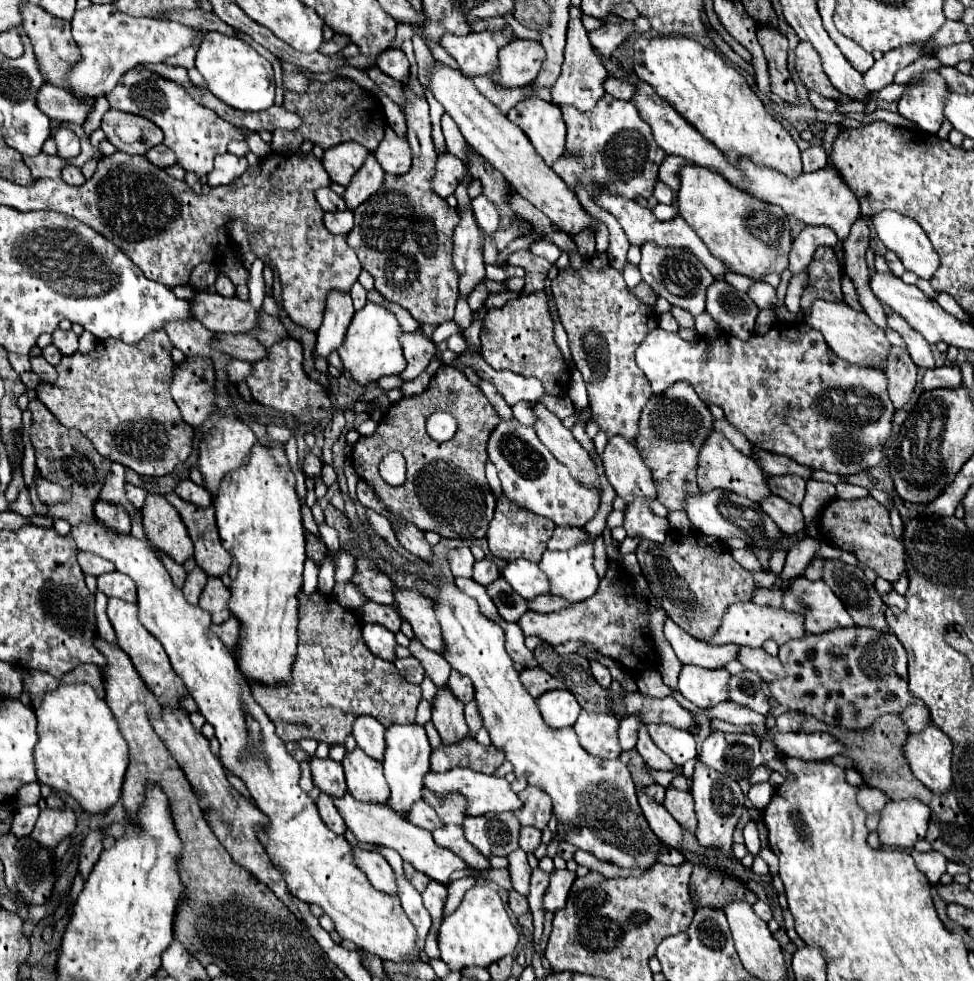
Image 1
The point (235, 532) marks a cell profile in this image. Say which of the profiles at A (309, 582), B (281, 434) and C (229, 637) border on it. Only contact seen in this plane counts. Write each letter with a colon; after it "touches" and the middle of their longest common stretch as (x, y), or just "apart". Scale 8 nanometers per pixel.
A: touches (302, 573)
B: touches (274, 439)
C: touches (240, 632)

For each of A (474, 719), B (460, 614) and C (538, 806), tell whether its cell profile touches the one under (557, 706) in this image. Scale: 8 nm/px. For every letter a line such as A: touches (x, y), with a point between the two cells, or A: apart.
A: apart
B: touches (544, 719)
C: apart

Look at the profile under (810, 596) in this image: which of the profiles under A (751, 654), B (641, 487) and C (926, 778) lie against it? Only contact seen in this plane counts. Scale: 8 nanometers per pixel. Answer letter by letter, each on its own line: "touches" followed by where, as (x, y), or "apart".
A: apart
B: apart
C: apart

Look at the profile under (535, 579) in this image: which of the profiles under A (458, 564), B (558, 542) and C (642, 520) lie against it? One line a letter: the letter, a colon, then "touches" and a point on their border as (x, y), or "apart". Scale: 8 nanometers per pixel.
A: apart
B: apart
C: apart

